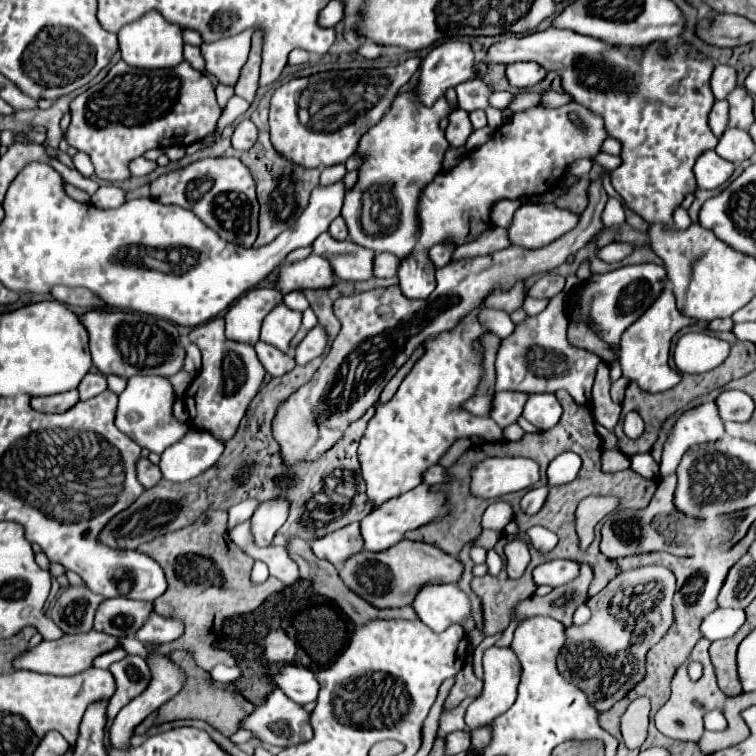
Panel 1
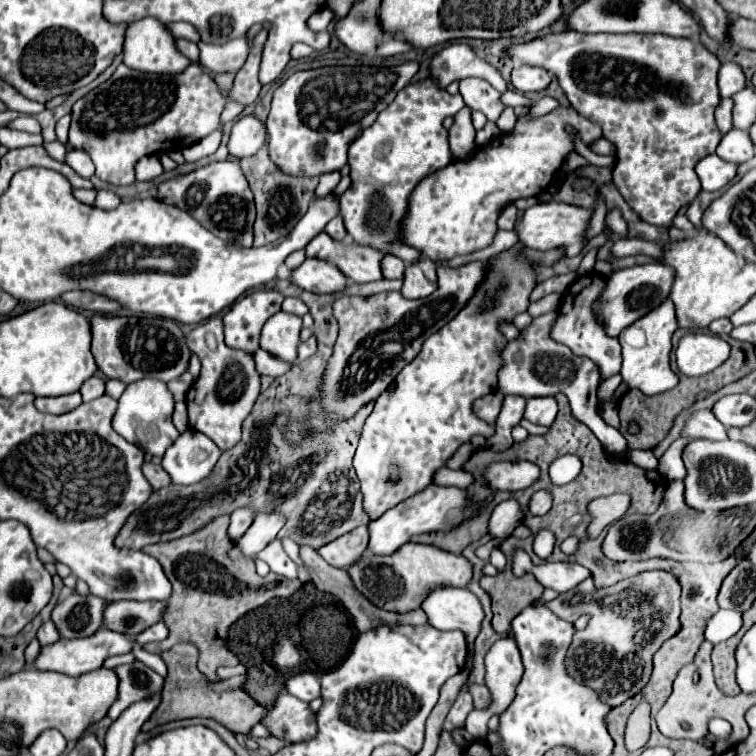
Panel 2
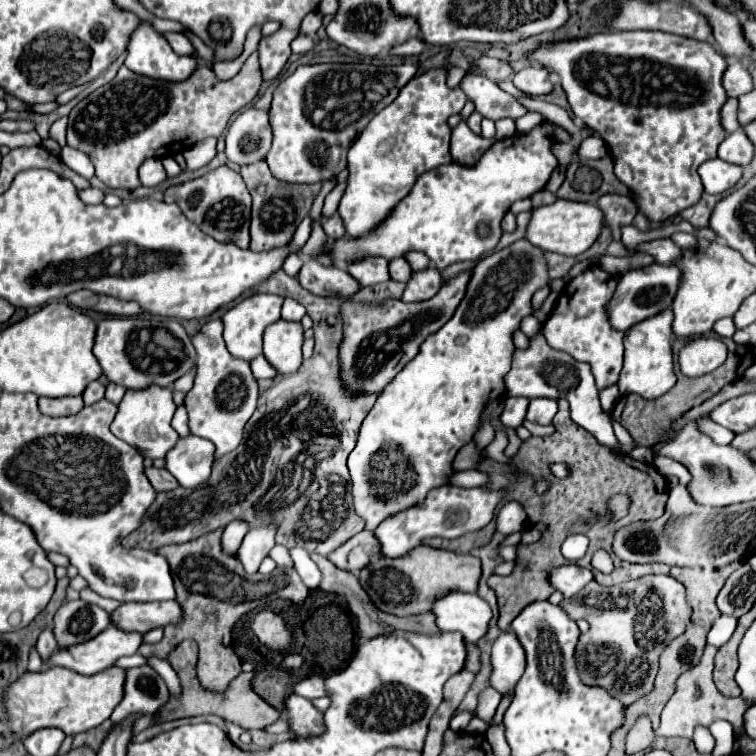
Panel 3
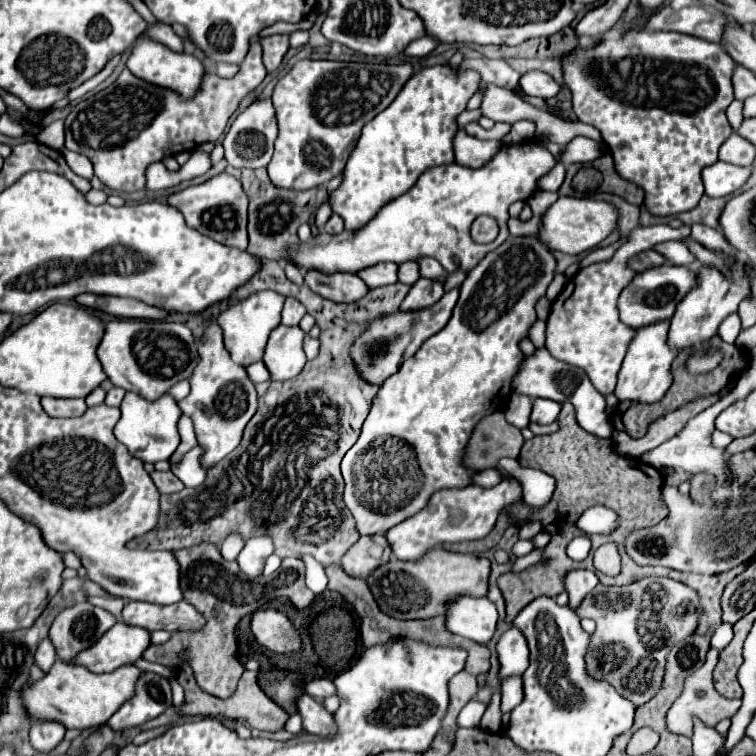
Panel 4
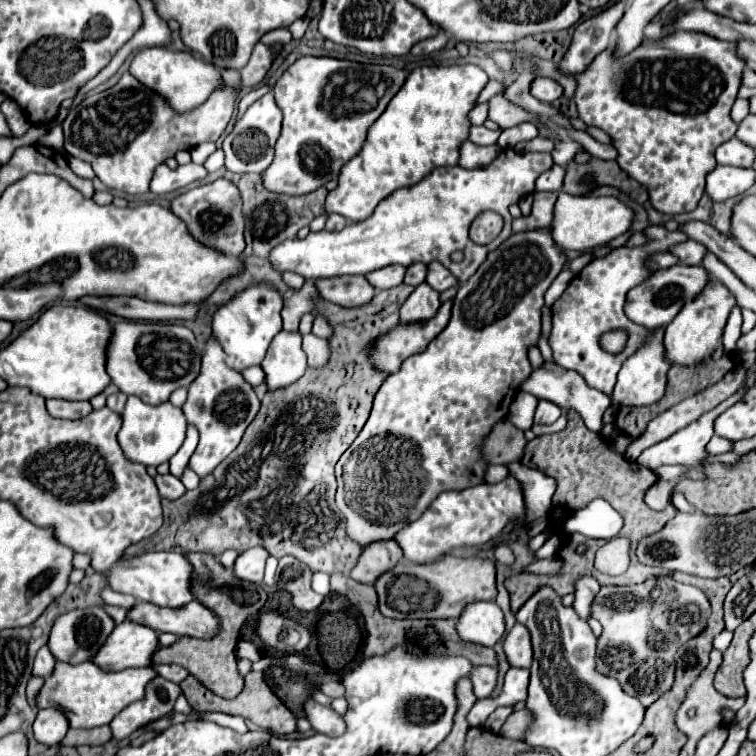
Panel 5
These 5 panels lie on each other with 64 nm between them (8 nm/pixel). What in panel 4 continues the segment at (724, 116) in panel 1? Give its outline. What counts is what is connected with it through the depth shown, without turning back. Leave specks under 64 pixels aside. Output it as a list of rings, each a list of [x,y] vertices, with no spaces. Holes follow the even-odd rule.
[[[734,100],[734,102],[728,106],[726,116],[728,116],[730,126],[732,126],[734,130],[738,130],[738,128],[740,128],[740,124],[742,124],[742,120],[744,120],[744,102]]]

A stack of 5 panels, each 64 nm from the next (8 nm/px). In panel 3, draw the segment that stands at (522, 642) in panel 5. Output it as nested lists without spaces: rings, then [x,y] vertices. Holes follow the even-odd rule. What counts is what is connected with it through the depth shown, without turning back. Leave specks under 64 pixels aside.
[[[506,630],[498,636],[492,646],[492,676],[490,684],[502,696],[510,692],[520,676],[524,674],[524,648],[512,630]]]

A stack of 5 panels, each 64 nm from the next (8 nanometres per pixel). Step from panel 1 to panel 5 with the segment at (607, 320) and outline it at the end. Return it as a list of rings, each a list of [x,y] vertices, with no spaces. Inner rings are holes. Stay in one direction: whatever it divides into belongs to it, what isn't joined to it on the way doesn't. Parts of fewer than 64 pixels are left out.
[[[676,264],[668,270],[656,270],[646,282],[642,282],[640,286],[636,286],[628,292],[626,306],[624,306],[626,316],[632,322],[642,324],[650,330],[664,328],[682,310],[682,306],[688,304],[688,300],[694,300],[698,296],[698,292],[702,292],[708,286],[708,282],[710,282],[710,276],[702,266]]]

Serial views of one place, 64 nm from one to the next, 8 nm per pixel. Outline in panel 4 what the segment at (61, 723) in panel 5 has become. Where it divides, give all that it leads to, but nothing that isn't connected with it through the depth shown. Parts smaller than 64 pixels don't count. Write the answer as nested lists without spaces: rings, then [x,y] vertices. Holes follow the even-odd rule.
[[[40,720],[40,724],[32,724],[30,742],[38,752],[48,754],[66,734],[64,724],[56,724],[56,720]]]

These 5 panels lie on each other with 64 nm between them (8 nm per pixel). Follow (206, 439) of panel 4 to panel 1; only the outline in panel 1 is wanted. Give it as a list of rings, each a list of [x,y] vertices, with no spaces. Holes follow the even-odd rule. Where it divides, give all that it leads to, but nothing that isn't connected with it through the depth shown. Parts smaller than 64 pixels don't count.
[[[220,316],[192,328],[188,340],[202,352],[202,368],[190,388],[184,392],[184,406],[190,414],[190,424],[206,430],[208,434],[216,436],[216,440],[226,444],[236,434],[236,428],[248,410],[248,404],[260,390],[266,372],[252,346],[232,342],[224,336],[224,320]]]

